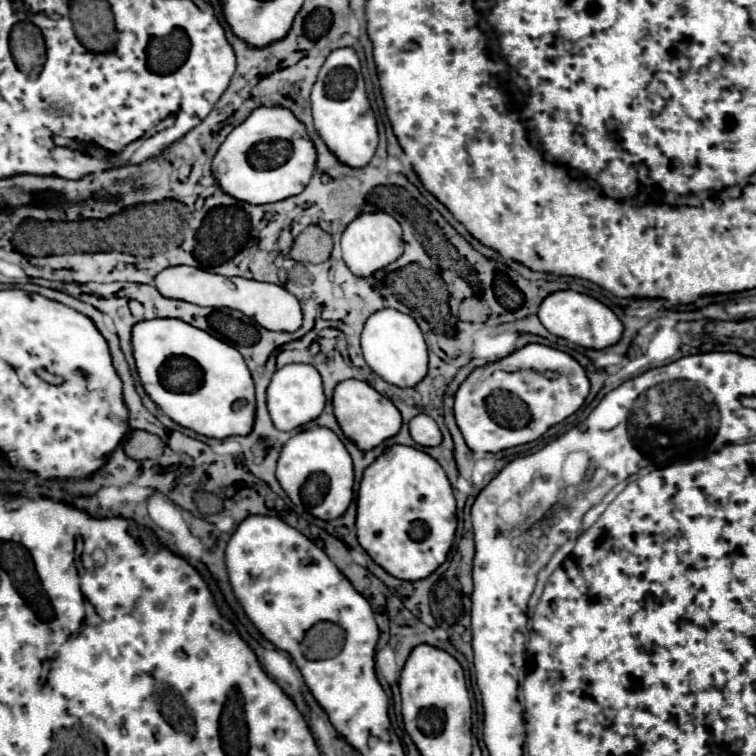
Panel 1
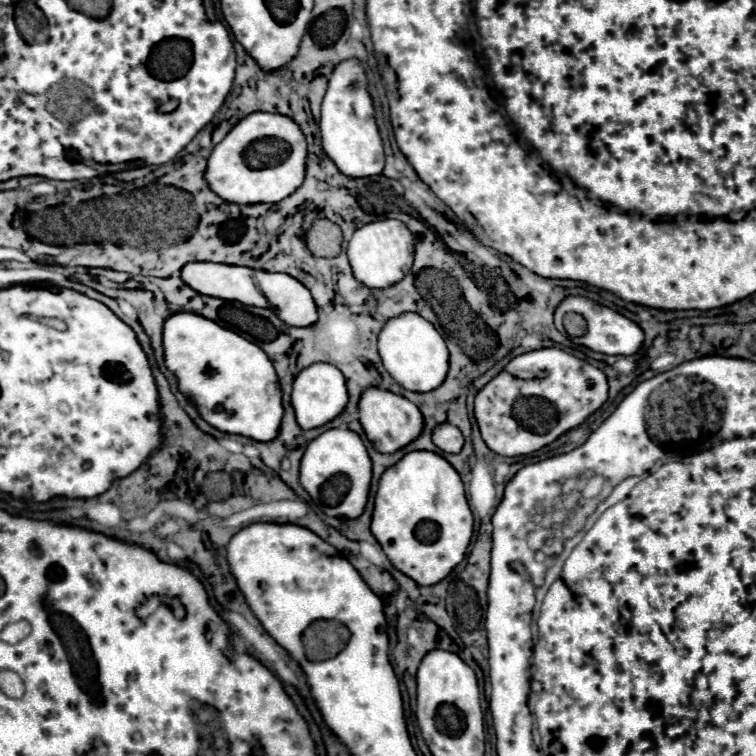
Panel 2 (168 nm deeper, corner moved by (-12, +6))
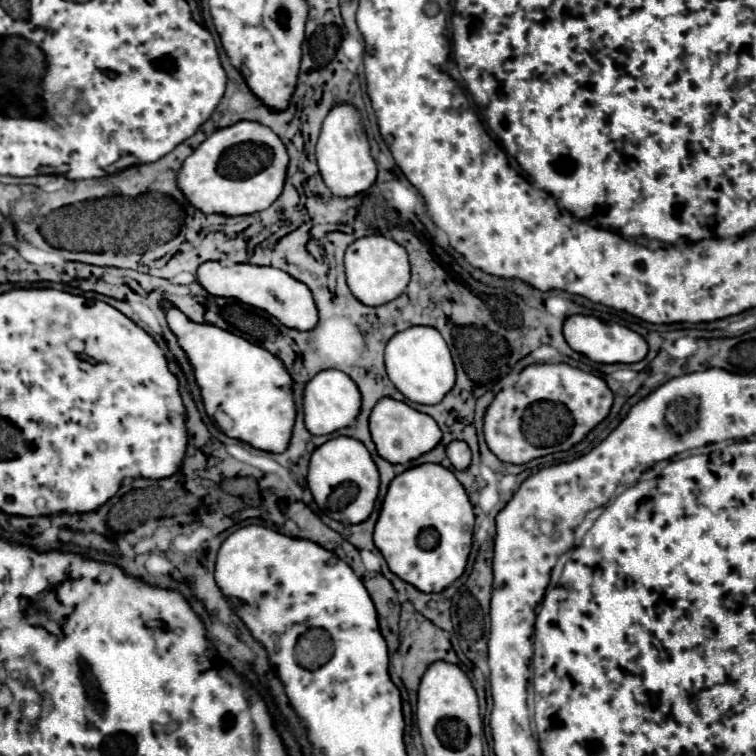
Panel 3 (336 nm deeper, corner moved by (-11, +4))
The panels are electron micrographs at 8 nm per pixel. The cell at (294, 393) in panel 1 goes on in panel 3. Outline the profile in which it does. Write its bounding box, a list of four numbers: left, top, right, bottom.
[303,370,359,434]

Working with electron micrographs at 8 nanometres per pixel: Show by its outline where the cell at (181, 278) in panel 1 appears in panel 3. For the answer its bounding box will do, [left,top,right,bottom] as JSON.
[197,262,317,330]

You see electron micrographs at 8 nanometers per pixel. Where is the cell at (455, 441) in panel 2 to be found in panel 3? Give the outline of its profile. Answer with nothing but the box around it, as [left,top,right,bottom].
[447,440,471,470]

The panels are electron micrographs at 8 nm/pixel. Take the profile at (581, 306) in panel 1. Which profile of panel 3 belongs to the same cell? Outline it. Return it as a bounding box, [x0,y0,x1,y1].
[563,314,647,364]

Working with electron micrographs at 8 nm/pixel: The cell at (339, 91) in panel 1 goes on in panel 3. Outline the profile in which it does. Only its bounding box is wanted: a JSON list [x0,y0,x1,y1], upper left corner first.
[315,102,377,196]

